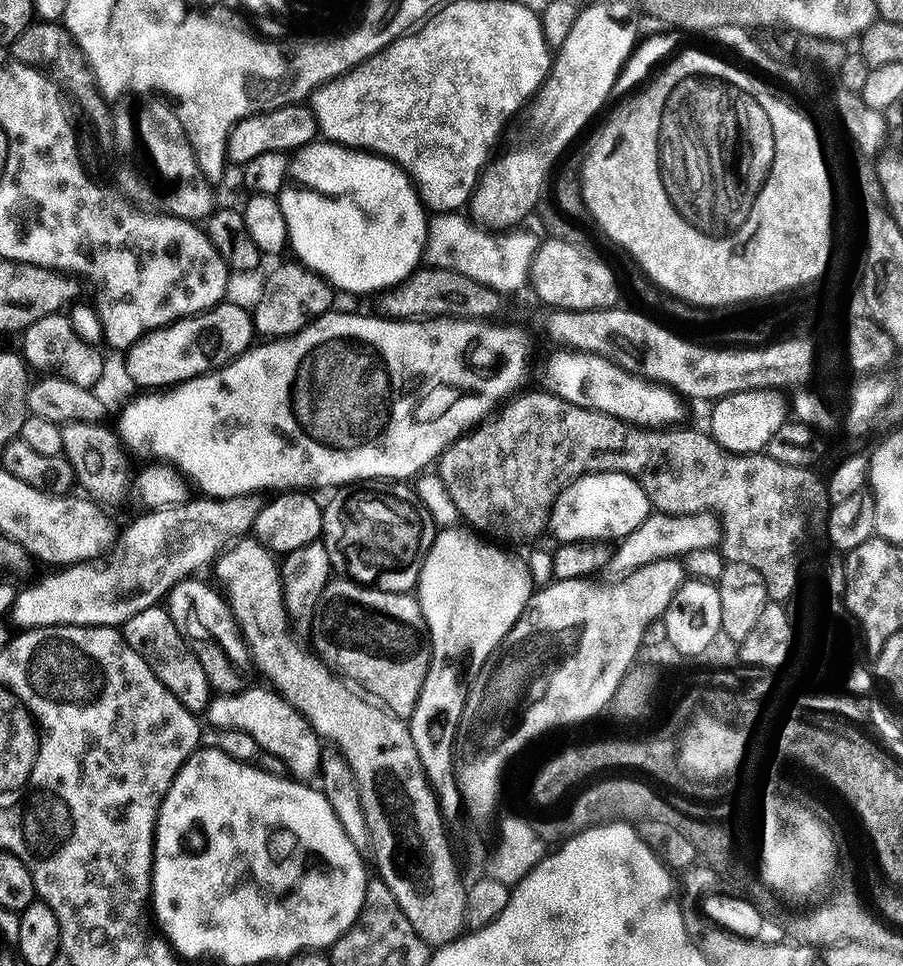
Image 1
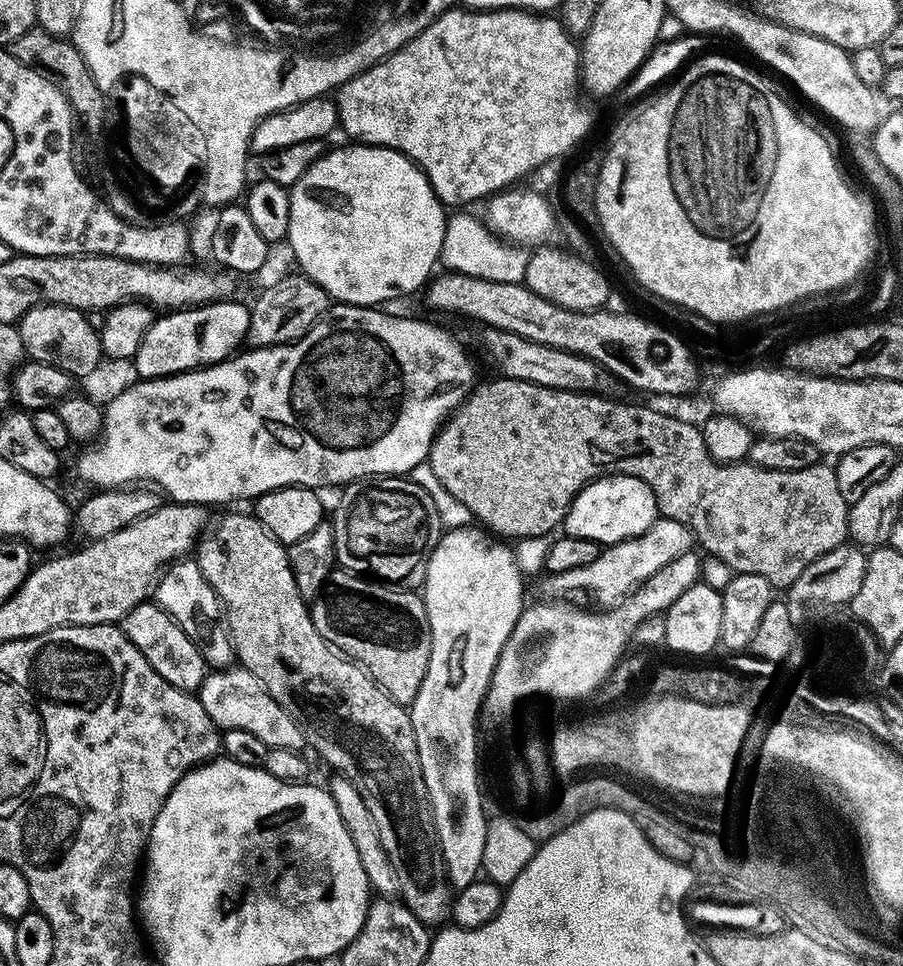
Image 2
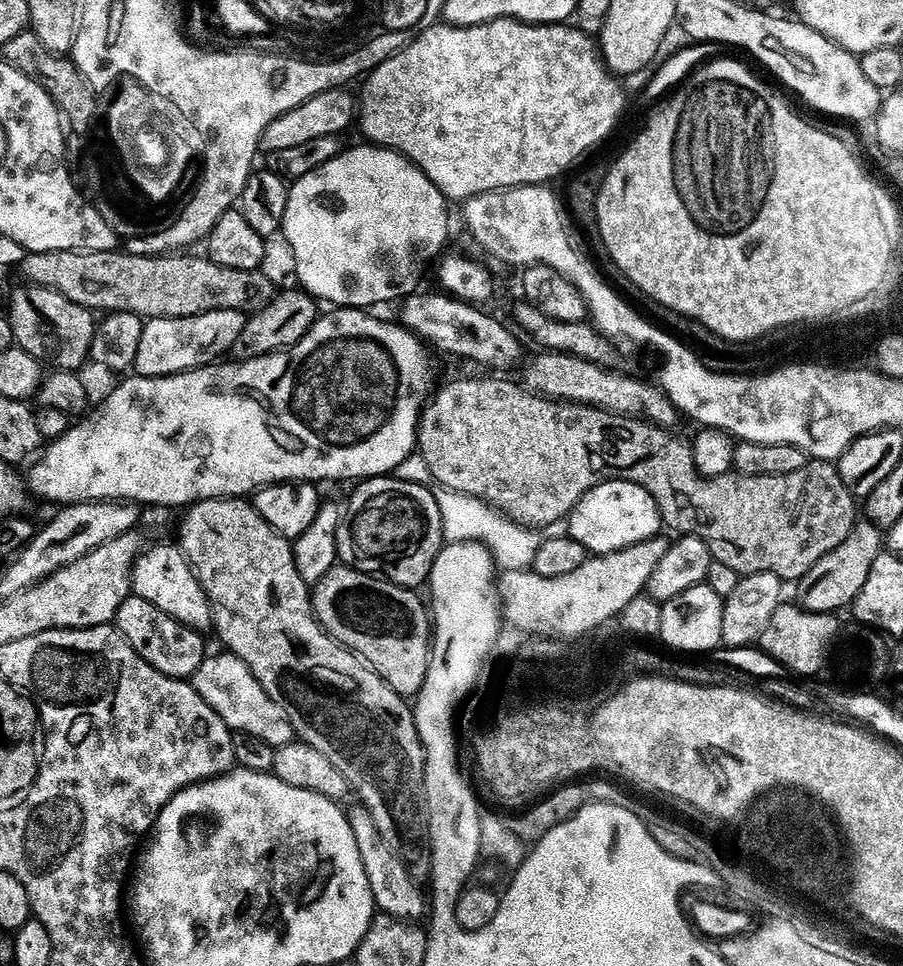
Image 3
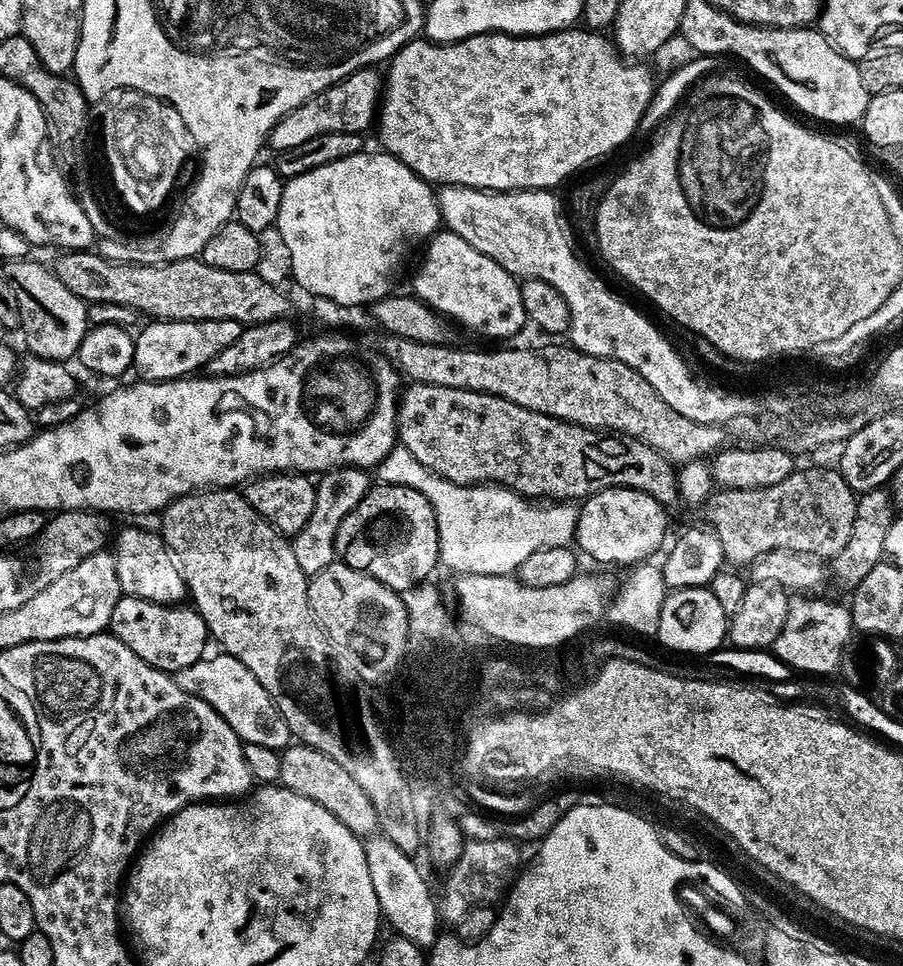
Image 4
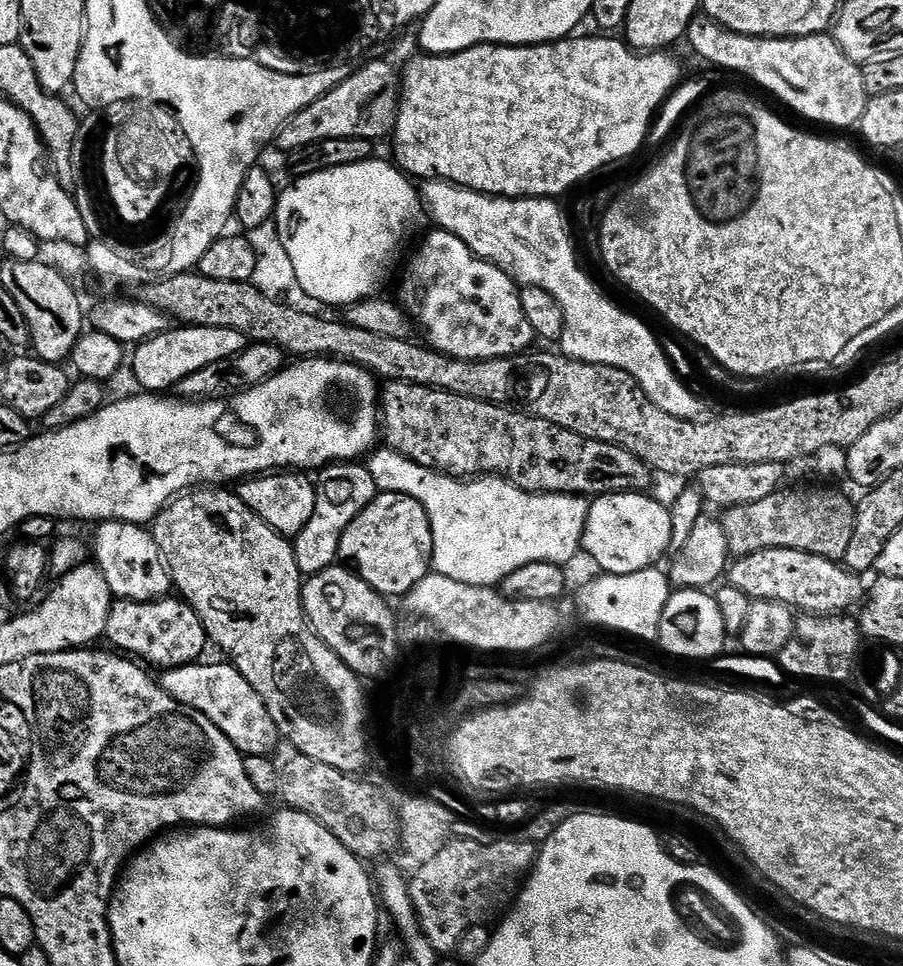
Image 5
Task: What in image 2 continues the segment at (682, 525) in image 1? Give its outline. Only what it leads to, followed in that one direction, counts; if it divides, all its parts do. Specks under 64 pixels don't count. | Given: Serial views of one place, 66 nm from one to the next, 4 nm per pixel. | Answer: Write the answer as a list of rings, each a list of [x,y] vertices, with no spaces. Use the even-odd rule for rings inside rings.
[[[663,518],[657,519],[654,527],[644,536],[636,536],[605,547],[592,564],[564,573],[547,575],[540,586],[543,595],[541,597],[546,600],[562,600],[575,591],[586,592],[597,603],[597,607],[604,610],[612,609],[625,602],[637,588],[675,559],[693,551],[697,544],[692,529],[687,528],[685,524]]]

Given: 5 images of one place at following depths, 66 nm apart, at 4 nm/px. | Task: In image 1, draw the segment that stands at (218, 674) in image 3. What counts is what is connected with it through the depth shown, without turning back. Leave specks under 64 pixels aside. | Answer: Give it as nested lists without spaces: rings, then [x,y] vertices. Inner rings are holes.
[[[248,686],[232,695],[217,695],[206,709],[206,720],[208,716],[209,722],[217,724],[220,730],[236,729],[252,735],[261,750],[269,756],[279,757],[285,763],[287,771],[293,777],[299,778],[304,782],[311,781],[311,776],[314,775],[315,777],[321,771],[321,736],[312,728],[311,722],[299,710],[295,709],[288,700],[284,699],[279,692],[268,686],[263,687],[249,688]]]

